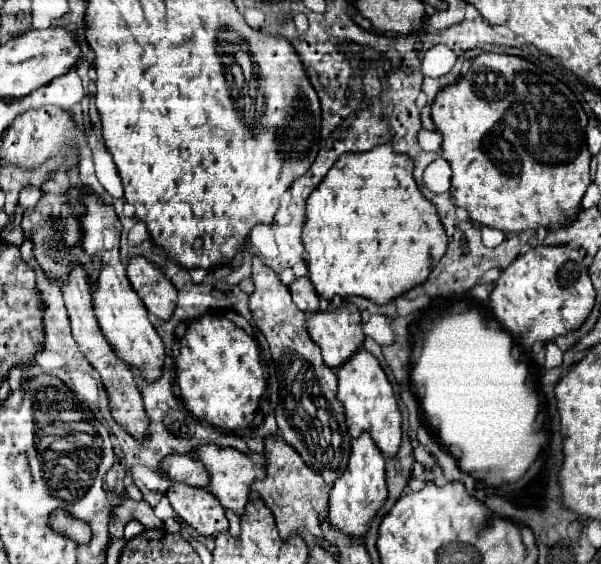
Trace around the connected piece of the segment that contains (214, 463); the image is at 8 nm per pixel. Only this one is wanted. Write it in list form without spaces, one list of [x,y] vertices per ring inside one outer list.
[[[212,442],[196,446],[192,456],[194,456],[194,460],[198,460],[208,470],[208,492],[212,492],[224,508],[242,516],[244,506],[248,502],[248,492],[250,492],[248,486],[254,480],[258,480],[258,476],[262,476],[262,464],[250,462],[250,458],[246,454],[238,452],[236,448],[222,448],[222,446],[212,444]]]

